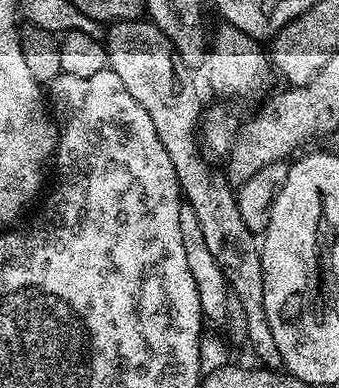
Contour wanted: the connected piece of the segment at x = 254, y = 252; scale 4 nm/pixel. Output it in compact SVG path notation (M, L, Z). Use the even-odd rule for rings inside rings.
M137 19L131 22L130 29L132 37L112 37L106 41L107 68L112 69L114 75L122 79L126 91L130 91L134 99L138 99L146 115L150 115L154 131L158 131L158 139L162 139L162 147L166 147L166 155L170 155L170 163L174 163L174 175L180 184L183 200L192 208L194 215L198 215L206 247L210 255L214 255L218 267L222 267L222 275L228 280L230 292L238 295L238 300L242 303L246 314L247 348L252 348L252 353L260 360L257 362L261 366L272 371L279 370L284 360L282 355L278 355L278 343L274 339L274 331L270 331L270 319L266 319L262 259L257 234L246 227L246 222L238 211L233 186L228 184L227 177L215 177L211 167L200 158L200 97L190 82L180 78L180 73L176 70L177 54L166 35L162 35L153 21Z

